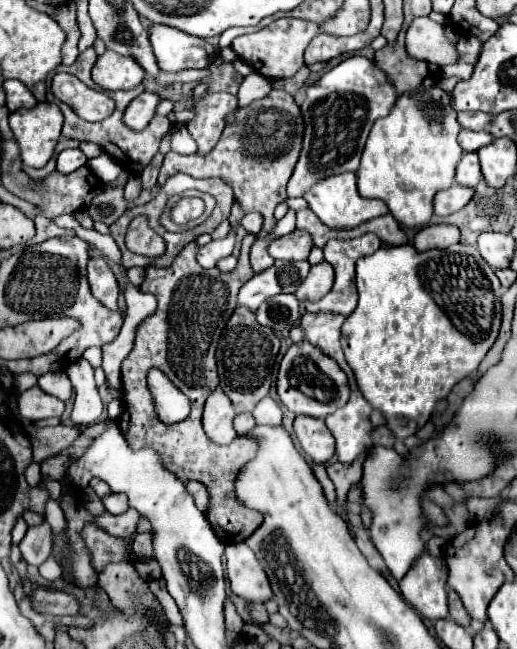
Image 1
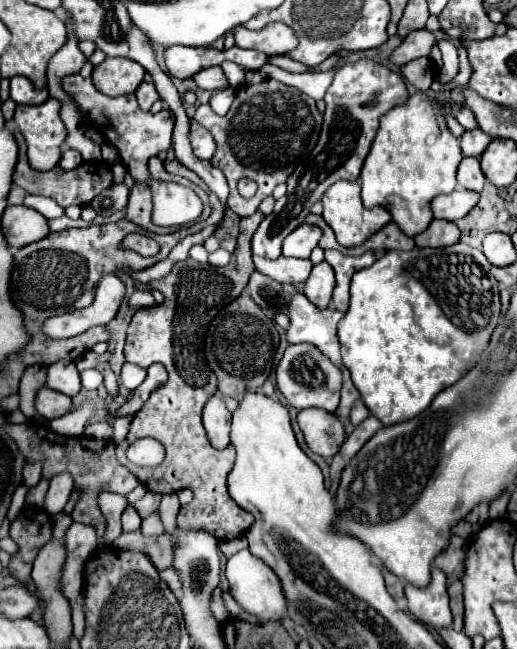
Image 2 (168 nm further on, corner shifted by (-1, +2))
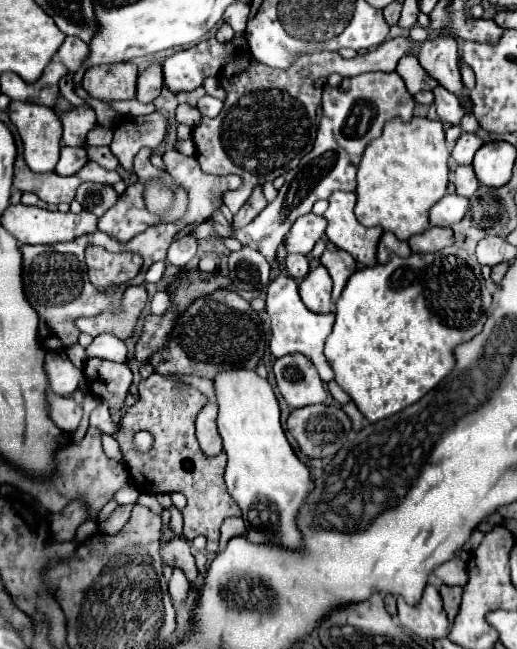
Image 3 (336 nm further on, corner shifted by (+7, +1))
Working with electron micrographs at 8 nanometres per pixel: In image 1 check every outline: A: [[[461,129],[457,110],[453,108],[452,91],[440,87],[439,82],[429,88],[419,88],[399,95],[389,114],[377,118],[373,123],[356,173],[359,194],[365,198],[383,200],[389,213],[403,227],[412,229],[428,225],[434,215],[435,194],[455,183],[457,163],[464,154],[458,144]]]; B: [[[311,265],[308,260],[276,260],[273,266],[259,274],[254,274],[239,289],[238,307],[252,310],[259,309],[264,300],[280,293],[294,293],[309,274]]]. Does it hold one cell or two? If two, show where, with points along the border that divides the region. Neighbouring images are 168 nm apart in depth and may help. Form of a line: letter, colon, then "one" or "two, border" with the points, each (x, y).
A: one
B: one

